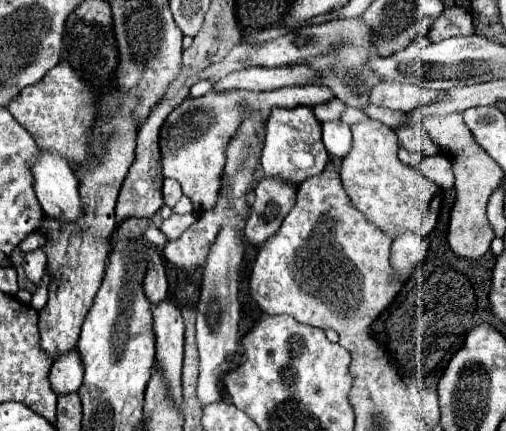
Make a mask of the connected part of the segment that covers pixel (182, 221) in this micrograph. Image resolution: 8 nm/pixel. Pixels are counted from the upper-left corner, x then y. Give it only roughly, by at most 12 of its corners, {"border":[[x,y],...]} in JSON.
{"border":[[195,213],[163,219],[161,231],[177,239],[197,221]]}

